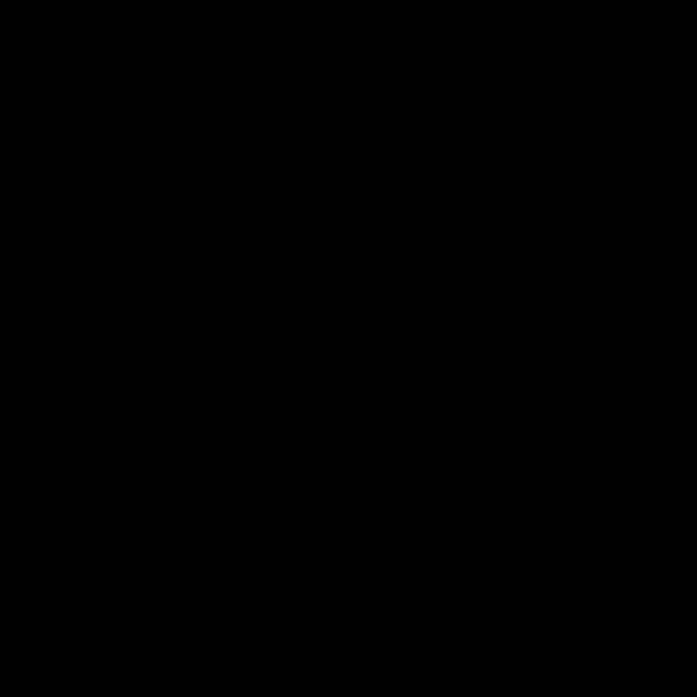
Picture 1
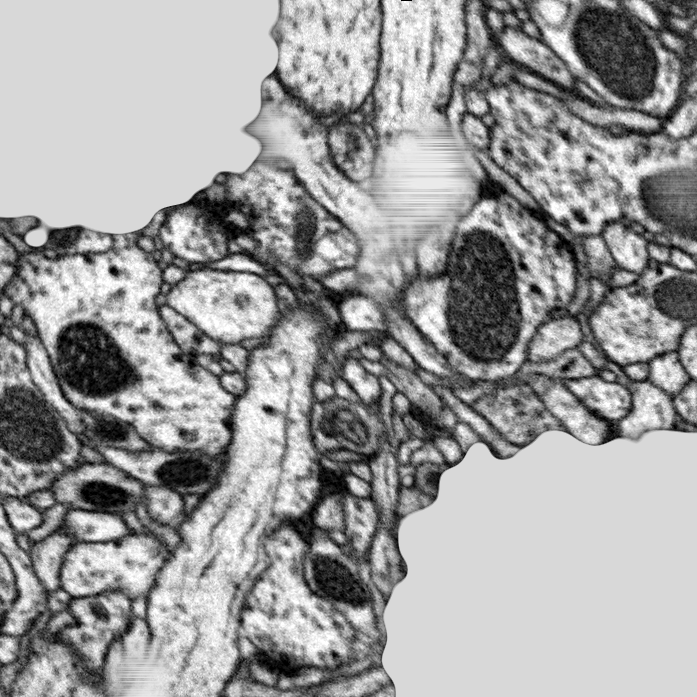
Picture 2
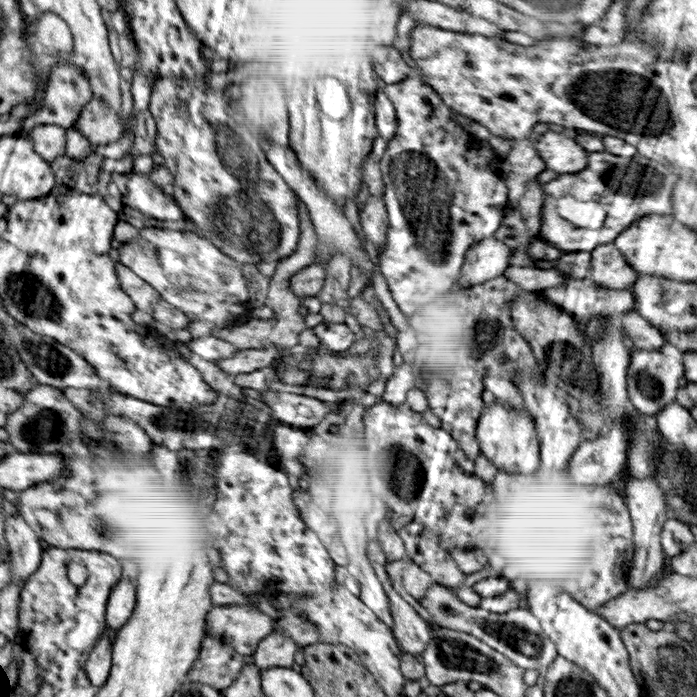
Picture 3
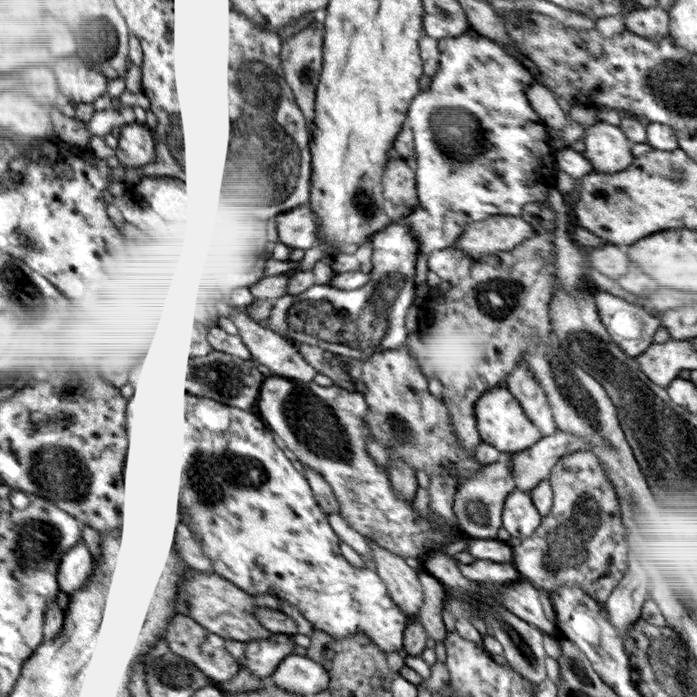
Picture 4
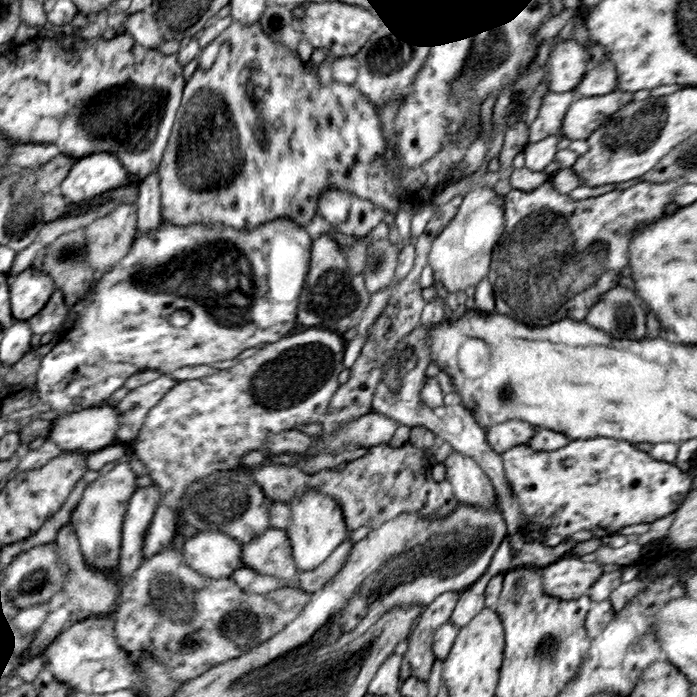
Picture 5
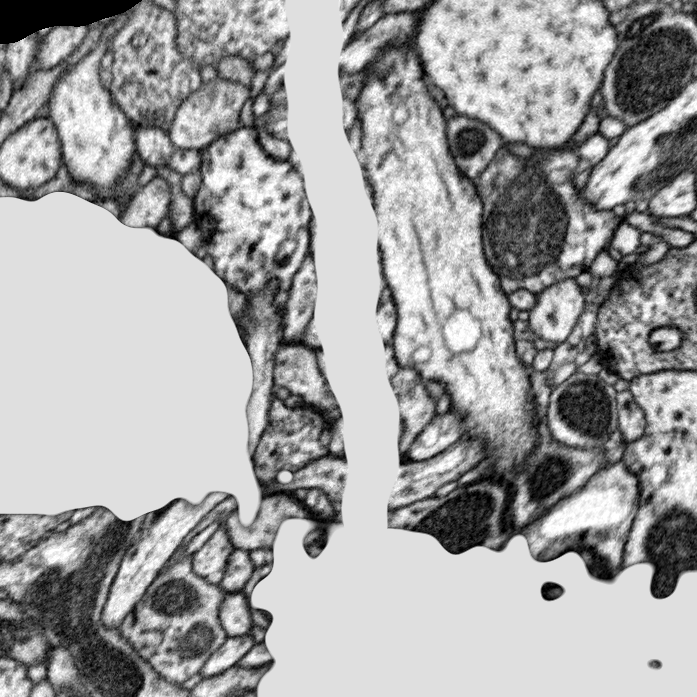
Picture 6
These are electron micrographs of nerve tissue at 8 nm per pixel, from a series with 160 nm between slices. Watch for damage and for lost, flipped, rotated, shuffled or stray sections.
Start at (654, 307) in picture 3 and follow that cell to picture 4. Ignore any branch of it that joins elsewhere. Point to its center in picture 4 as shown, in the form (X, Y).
(686, 324)

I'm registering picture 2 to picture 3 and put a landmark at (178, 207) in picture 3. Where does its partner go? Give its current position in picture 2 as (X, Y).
(228, 251)

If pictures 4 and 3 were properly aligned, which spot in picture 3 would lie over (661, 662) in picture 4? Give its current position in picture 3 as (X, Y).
(664, 677)

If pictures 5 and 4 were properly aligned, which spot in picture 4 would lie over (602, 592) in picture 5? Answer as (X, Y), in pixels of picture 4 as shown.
(633, 131)

